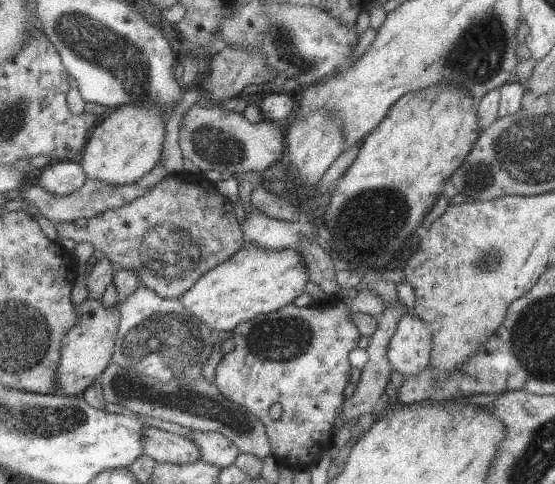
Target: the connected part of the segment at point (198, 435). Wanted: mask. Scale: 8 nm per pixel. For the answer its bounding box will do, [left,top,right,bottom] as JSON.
[188,430,240,468]

